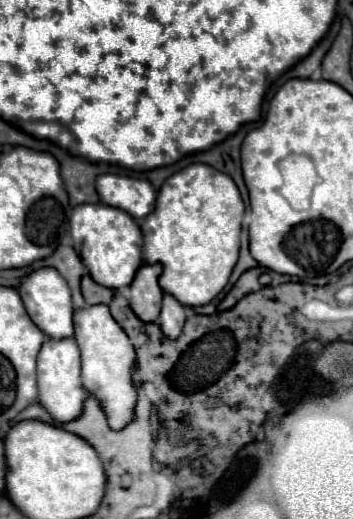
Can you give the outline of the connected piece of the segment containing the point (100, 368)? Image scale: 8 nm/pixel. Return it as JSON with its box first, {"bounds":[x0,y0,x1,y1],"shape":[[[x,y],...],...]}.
{"bounds":[74,305,136,429],"shape":[[[90,305],[78,309],[74,313],[76,327],[76,343],[82,353],[82,383],[90,395],[100,399],[106,409],[106,417],[112,429],[122,429],[132,421],[134,411],[130,411],[136,403],[136,391],[132,381],[134,371],[134,347],[122,327],[112,319],[110,309],[106,305]]]}

